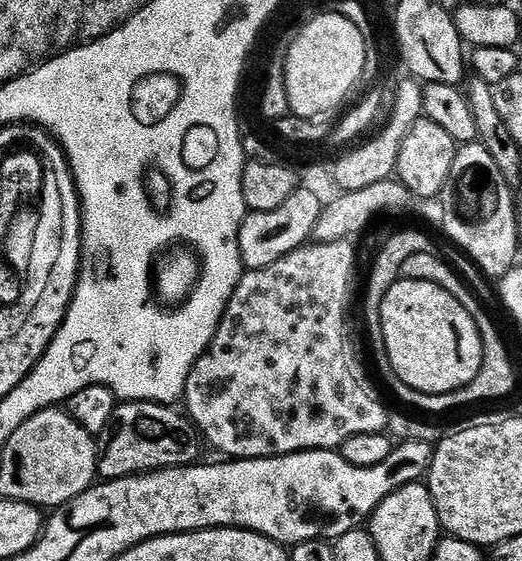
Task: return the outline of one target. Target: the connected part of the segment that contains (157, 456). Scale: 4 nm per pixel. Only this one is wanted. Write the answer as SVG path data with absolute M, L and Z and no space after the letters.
M121 402L114 420L102 437L98 474L103 480L161 471L164 468L193 466L200 458L200 433L187 416L165 404Z

